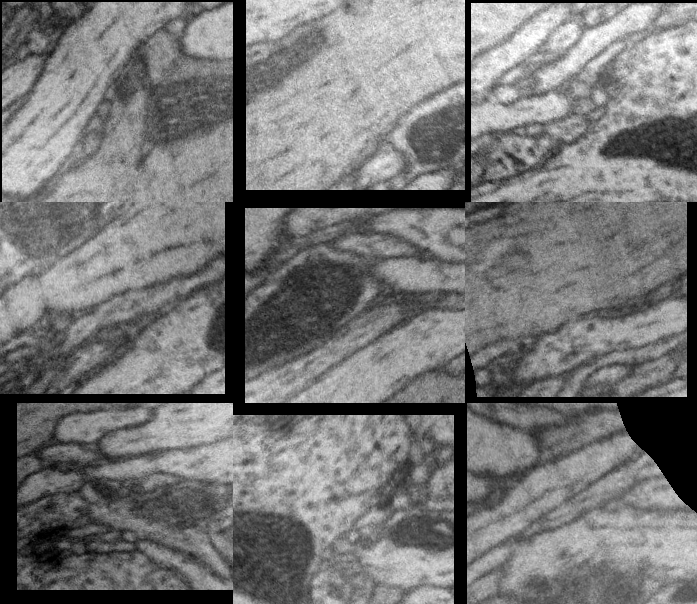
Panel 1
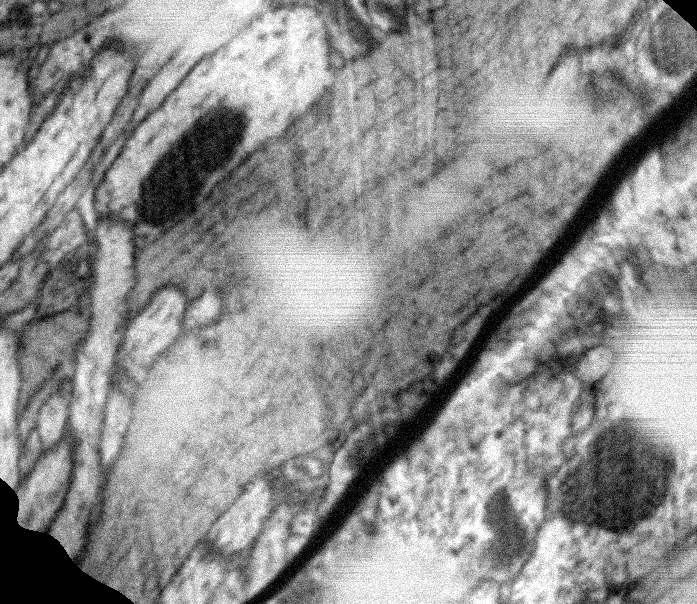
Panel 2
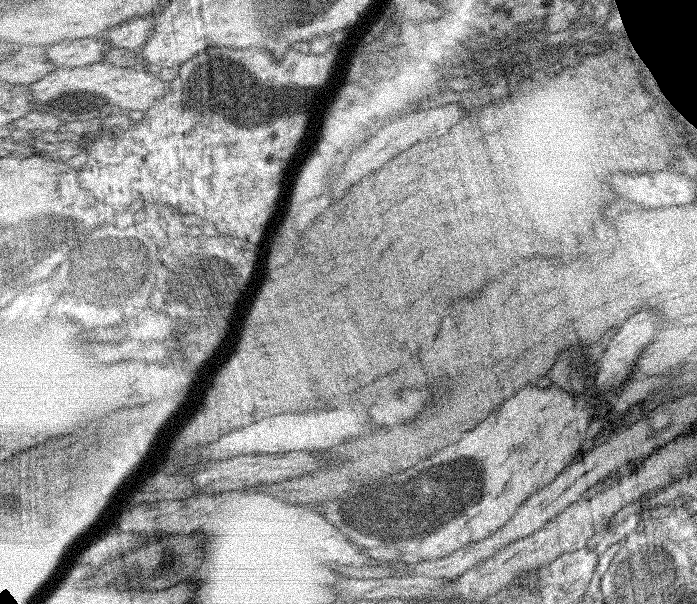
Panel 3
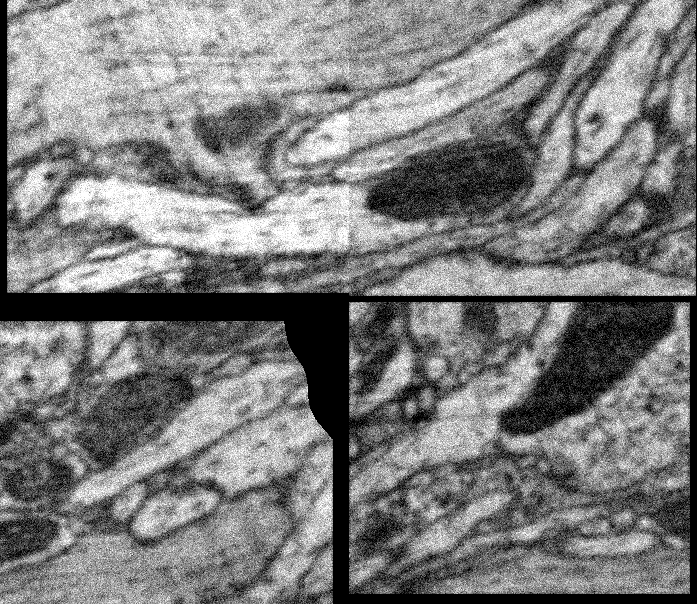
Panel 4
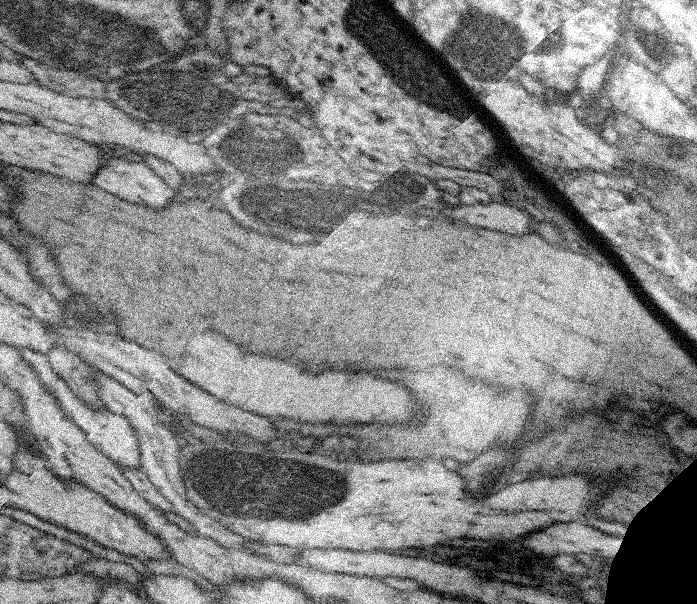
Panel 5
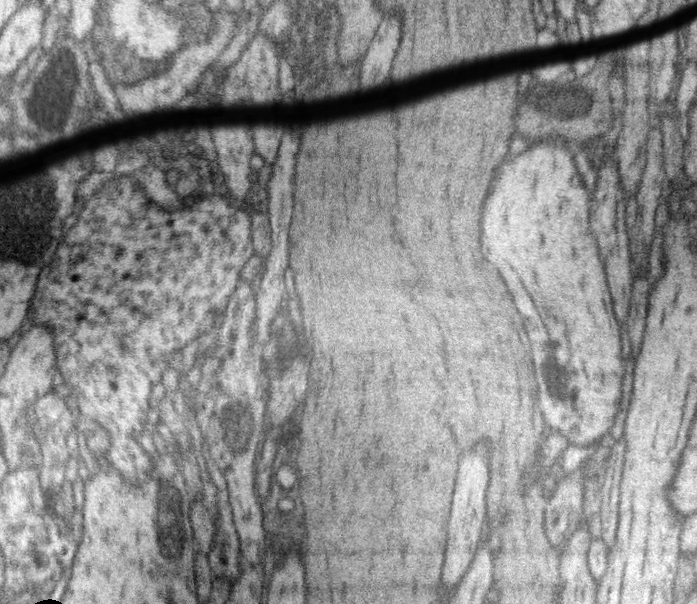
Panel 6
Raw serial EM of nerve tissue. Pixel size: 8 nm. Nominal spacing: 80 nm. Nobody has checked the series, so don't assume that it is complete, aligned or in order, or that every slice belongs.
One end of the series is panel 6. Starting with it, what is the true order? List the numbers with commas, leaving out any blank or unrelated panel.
6, 2, 3, 5, 4, 1

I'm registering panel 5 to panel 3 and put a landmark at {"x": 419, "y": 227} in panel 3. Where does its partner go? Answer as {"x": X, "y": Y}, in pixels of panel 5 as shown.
{"x": 486, "y": 300}

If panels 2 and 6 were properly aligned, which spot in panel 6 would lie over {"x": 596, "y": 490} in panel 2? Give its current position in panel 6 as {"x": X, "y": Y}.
{"x": 16, "y": 230}

